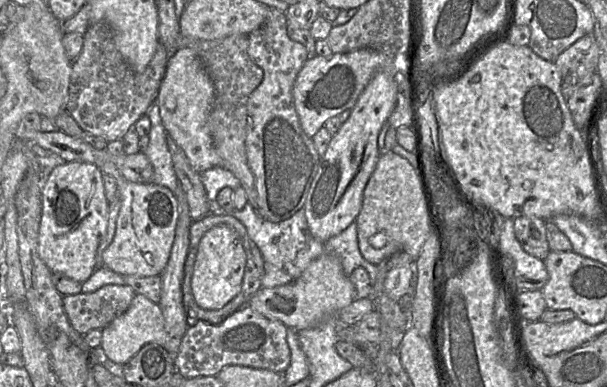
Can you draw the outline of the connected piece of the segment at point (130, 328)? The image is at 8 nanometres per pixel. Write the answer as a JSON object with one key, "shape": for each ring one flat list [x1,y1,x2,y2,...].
{"shape":[[136,294,129,308,102,330,100,347,107,359,120,364,126,364,140,349,149,343,156,343,164,348,165,326,160,306,147,297]]}

